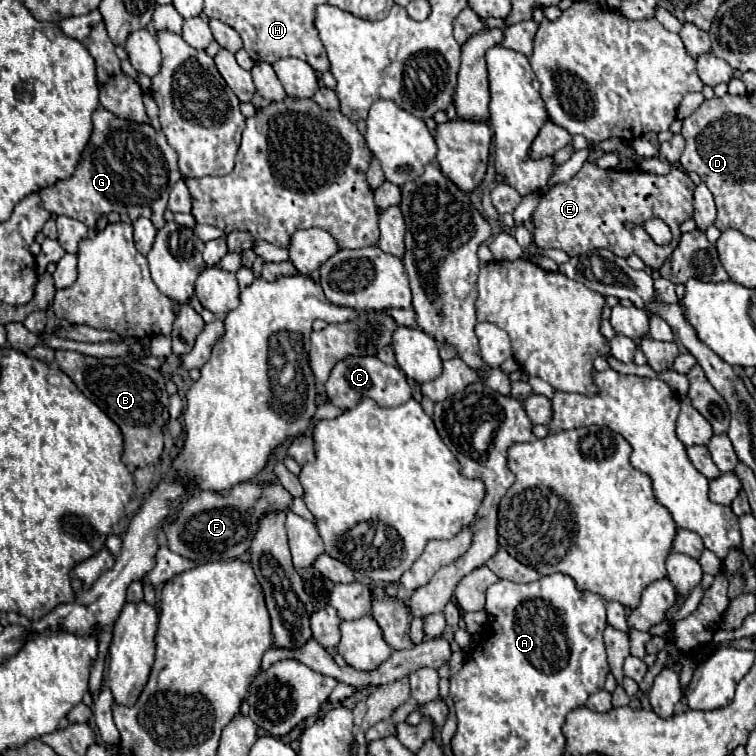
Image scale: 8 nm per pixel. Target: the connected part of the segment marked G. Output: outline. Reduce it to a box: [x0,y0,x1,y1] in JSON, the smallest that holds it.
[40,108,180,228]

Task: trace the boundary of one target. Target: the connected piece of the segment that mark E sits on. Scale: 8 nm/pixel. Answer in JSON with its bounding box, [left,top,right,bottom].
[532,162,694,270]

